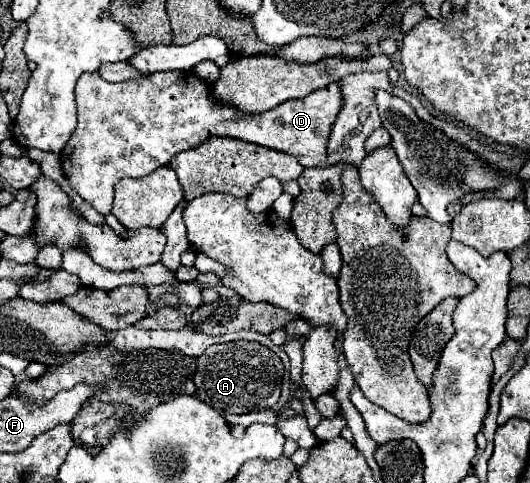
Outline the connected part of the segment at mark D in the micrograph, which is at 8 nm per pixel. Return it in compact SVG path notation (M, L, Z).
M160 71L144 79L132 79L132 81L122 81L122 83L108 83L98 73L82 73L82 79L78 79L78 85L76 85L76 103L78 103L78 125L70 141L60 153L62 171L68 177L70 187L86 203L90 203L98 213L108 215L112 209L114 185L120 179L144 177L152 173L154 169L168 165L176 153L198 147L210 135L236 137L242 141L258 143L274 151L294 155L304 169L322 167L326 163L326 141L332 129L332 123L342 107L342 93L340 93L340 85L332 83L324 89L312 91L304 99L284 101L270 111L244 115L242 111L236 111L236 107L232 105L218 103L210 93L210 85L198 79L194 71Z

